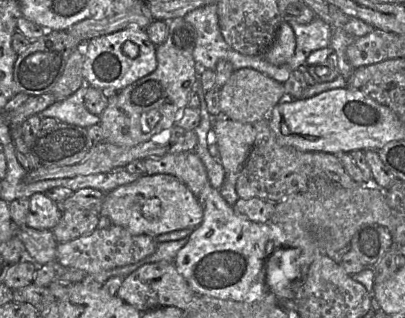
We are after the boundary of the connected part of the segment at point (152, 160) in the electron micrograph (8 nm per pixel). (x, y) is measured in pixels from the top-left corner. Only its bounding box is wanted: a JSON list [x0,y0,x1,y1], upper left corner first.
[142,152,211,198]

